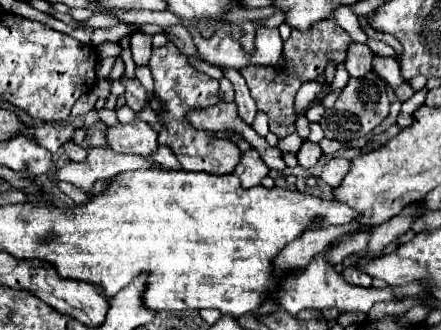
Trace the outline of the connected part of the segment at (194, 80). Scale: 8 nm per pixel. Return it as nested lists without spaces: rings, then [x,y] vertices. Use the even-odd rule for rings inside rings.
[[[168,40],[162,48],[152,50],[150,58],[150,70],[154,78],[154,92],[160,100],[164,100],[164,112],[158,114],[164,128],[158,134],[158,142],[174,148],[178,152],[178,160],[184,170],[190,172],[206,172],[206,174],[232,174],[236,164],[242,158],[242,152],[232,140],[216,140],[212,138],[212,132],[196,130],[188,124],[186,114],[192,108],[206,108],[220,102],[218,98],[218,80],[208,78],[204,72],[198,72],[188,58],[174,46],[172,40]]]

